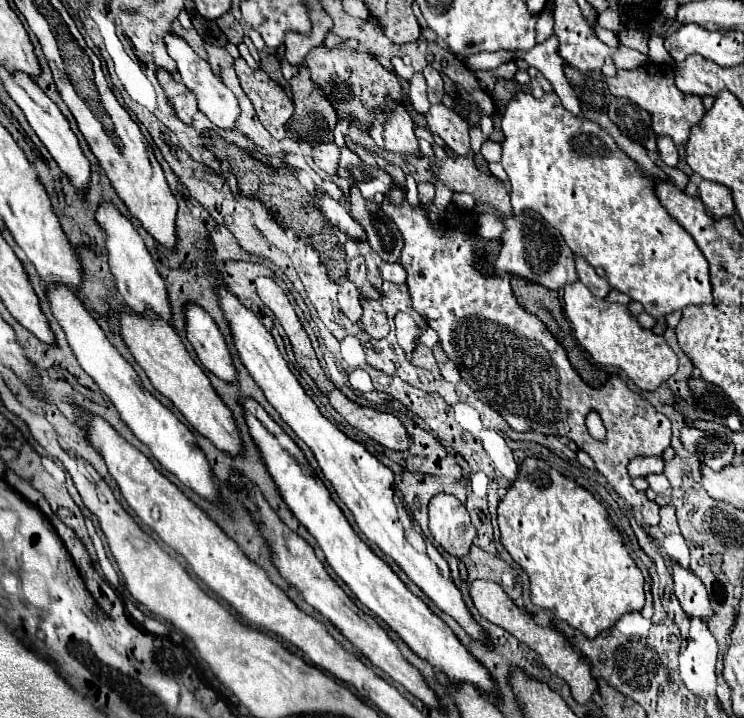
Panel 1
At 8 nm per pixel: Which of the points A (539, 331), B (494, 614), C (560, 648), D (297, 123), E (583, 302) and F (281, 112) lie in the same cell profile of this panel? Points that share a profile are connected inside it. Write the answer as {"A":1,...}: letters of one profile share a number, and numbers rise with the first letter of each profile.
{"A":1,"B":2,"C":2,"D":3,"E":4,"F":5}

